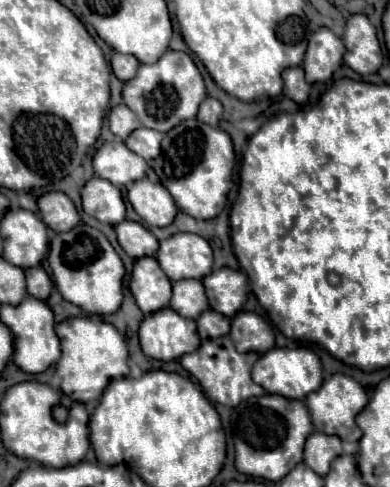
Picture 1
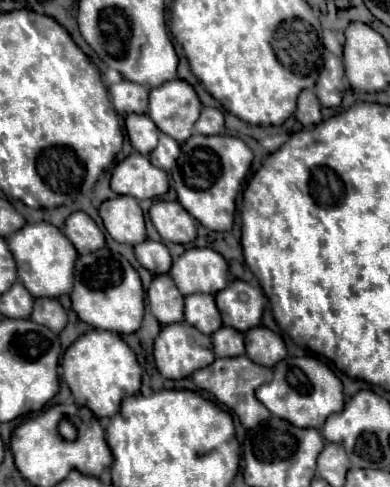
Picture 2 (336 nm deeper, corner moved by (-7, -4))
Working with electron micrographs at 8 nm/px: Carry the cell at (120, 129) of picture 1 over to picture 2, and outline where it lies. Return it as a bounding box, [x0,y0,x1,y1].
[126,114,160,154]

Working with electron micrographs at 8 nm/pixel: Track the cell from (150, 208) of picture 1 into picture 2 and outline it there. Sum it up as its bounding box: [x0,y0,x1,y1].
[148,200,196,244]

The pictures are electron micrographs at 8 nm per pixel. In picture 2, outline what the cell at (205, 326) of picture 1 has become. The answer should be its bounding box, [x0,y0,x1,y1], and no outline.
[212,326,244,356]

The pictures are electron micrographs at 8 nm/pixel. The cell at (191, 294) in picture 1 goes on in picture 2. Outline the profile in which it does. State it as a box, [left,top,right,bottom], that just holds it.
[184,294,222,334]

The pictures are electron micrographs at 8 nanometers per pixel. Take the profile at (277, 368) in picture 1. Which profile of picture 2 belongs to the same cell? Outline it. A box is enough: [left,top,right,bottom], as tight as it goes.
[256,356,344,428]

